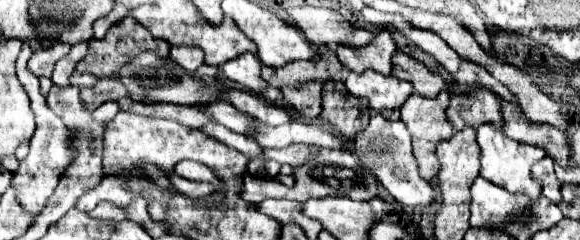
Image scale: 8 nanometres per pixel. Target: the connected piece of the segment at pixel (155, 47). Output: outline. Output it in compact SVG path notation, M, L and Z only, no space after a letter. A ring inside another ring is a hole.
M128 16L128 18L120 20L118 24L114 24L104 38L100 40L94 39L90 42L88 54L86 54L84 60L80 60L76 64L76 70L78 72L90 72L94 76L112 76L112 74L116 74L122 68L122 60L124 60L124 64L128 64L138 54L146 51L156 52L156 54L166 58L168 56L168 44L164 40L160 40L160 38L152 38L152 34L146 28L142 28L136 20L132 20Z

